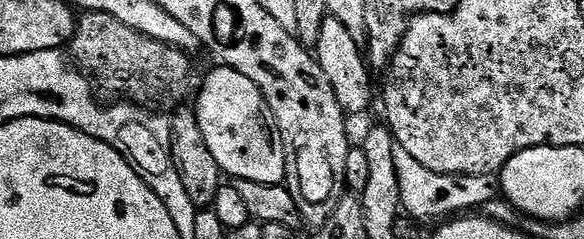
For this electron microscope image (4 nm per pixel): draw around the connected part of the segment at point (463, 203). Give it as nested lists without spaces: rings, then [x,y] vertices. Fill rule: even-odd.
[[[397,143],[393,146],[393,162],[400,187],[401,209],[416,222],[436,218],[442,220],[469,210],[480,210],[499,199],[501,195],[501,177],[497,173],[492,175],[436,174],[435,171],[422,166],[408,150]]]

